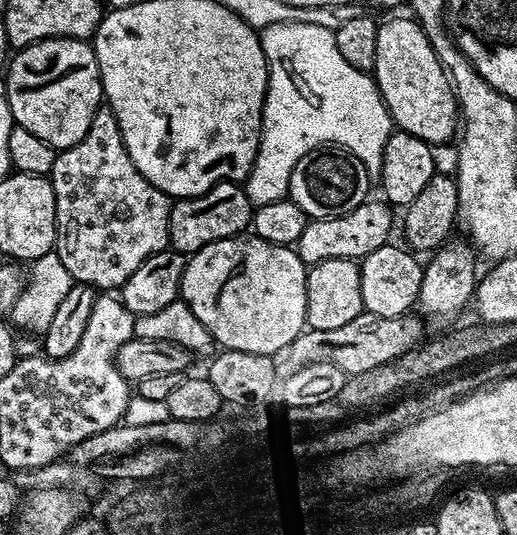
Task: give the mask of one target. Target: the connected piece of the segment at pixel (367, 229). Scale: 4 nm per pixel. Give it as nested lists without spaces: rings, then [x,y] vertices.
[[[369,198],[350,214],[331,216],[328,220],[309,219],[306,230],[302,230],[302,238],[294,246],[301,262],[311,266],[318,262],[326,262],[328,258],[346,258],[361,261],[383,244],[389,243],[392,232],[392,212],[383,199]]]

